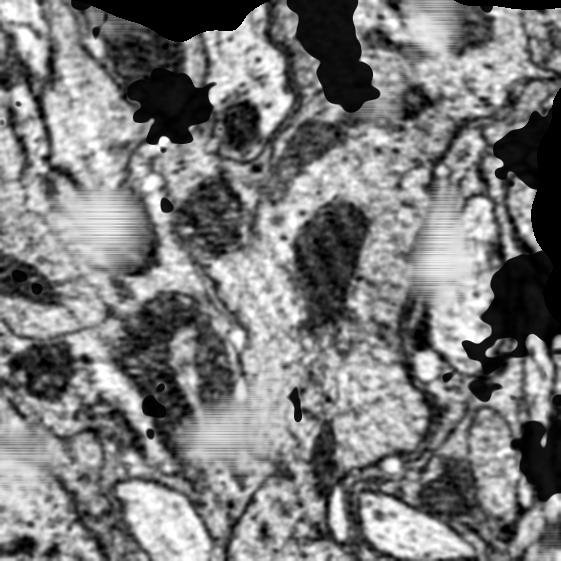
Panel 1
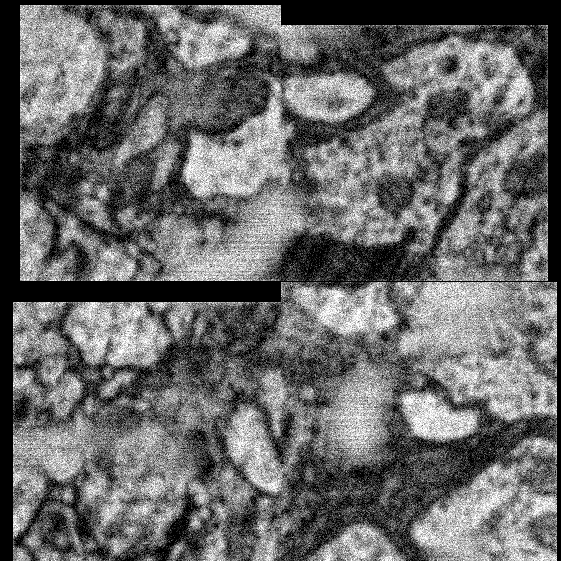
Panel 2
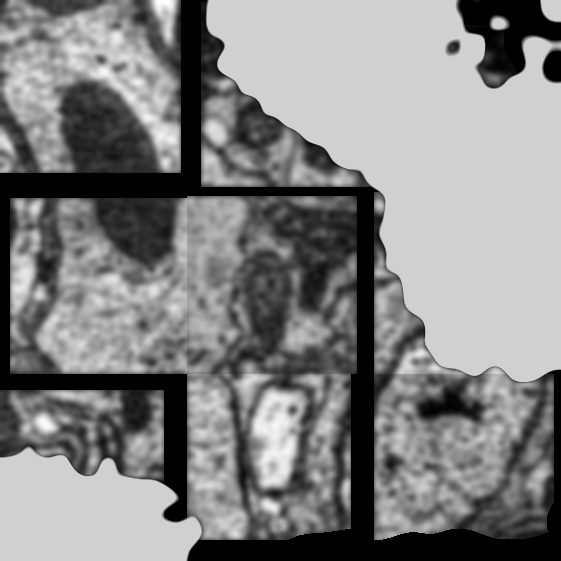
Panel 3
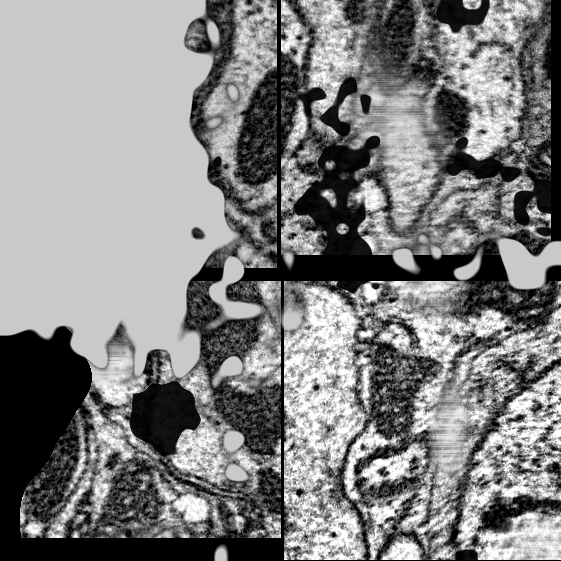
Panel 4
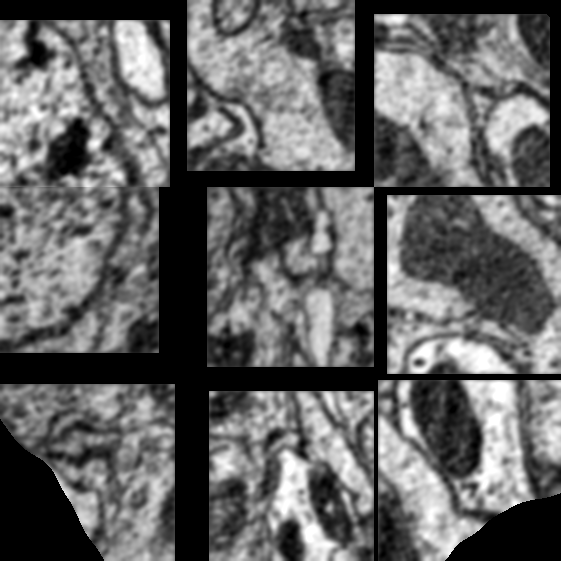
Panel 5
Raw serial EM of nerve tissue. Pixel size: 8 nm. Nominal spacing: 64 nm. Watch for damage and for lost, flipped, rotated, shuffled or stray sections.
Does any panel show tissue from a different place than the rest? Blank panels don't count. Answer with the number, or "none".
2

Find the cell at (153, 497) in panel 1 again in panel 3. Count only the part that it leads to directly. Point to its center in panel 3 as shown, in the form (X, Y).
(275, 429)

